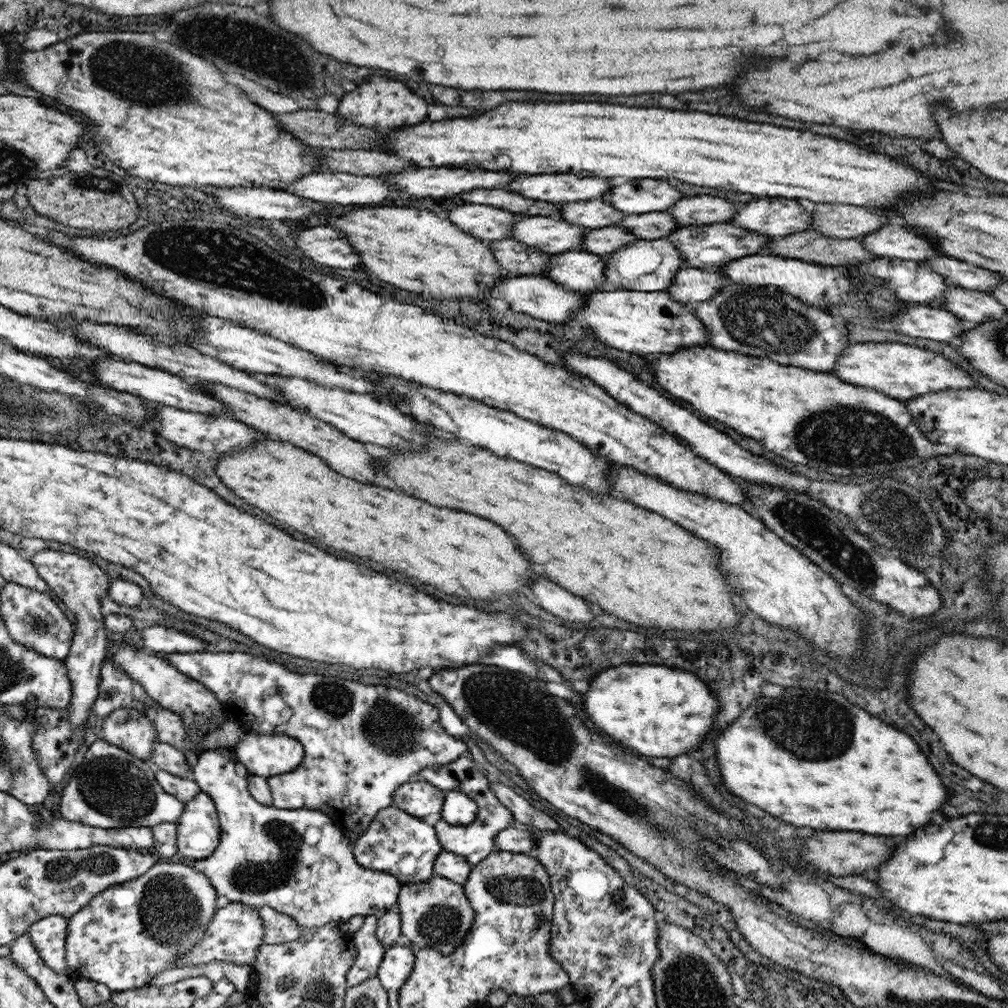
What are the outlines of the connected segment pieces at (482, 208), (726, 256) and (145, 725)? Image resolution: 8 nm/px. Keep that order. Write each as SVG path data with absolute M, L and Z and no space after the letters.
M463 204L445 216L462 232L484 242L512 238L512 226L520 215L482 204Z
M712 223L709 225L688 225L678 227L666 237L668 242L676 246L676 250L682 252L682 258L686 262L685 266L700 268L702 270L716 272L722 265L734 259L748 255L769 254L770 239L772 237L762 236L754 230L744 230L740 226L726 223Z
M133 708L114 711L100 721L97 730L99 739L137 755L139 759L148 760L157 741L153 722Z

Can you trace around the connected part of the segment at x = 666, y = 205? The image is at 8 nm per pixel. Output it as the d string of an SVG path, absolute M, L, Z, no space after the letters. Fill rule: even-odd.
M653 178L634 179L632 184L630 180L614 182L614 187L602 197L604 202L628 215L666 211L680 199L682 192L673 182Z

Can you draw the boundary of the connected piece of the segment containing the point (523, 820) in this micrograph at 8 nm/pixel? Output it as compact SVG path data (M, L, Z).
M490 781L490 789L496 793L498 800L512 811L512 815L519 826L532 826L546 832L561 832L560 824L544 811L532 805L527 797L523 797L514 788L500 782Z

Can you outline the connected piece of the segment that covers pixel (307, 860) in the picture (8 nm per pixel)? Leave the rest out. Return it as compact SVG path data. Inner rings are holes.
M226 748L206 750L198 758L196 765L193 765L192 779L201 787L202 801L209 803L211 807L216 809L217 814L220 816L221 844L217 846L209 857L193 861L192 868L198 870L198 872L202 872L202 874L210 880L216 888L218 897L222 902L240 902L245 906L252 907L259 911L264 906L268 906L273 910L290 916L300 927L304 927L305 929L318 929L335 921L347 922L353 916L358 915L365 918L377 917L380 919L387 911L396 909L398 894L400 894L400 888L402 888L401 882L398 882L398 879L394 878L391 874L370 870L359 864L354 854L353 846L350 846L349 840L345 838L344 832L340 829L336 820L331 815L327 815L325 811L321 810L290 810L279 809L273 804L270 806L262 805L262 803L259 803L254 799L248 790L247 778L249 776L250 774L248 770L246 770L246 766L240 764L240 762L236 760L236 756L232 754L232 751Z

